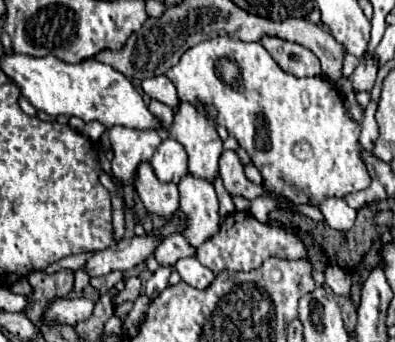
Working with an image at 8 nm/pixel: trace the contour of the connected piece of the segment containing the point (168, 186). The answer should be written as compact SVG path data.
M143 162L137 168L135 174L135 190L141 198L141 202L145 204L147 212L161 216L163 220L175 216L175 212L179 210L179 192L177 192L177 184L173 182L161 182L151 164Z

